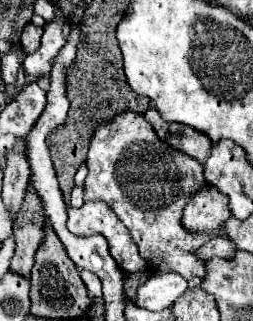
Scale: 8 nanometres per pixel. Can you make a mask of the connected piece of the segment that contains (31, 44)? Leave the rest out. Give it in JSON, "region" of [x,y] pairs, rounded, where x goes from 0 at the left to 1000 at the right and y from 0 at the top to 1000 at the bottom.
{"region":[[[111,75],[111,81],[95,87],[87,112],[79,112],[87,150],[95,150],[111,168],[142,162],[142,156],[158,150],[158,112],[166,112],[166,87],[142,87],[134,75]]]}

